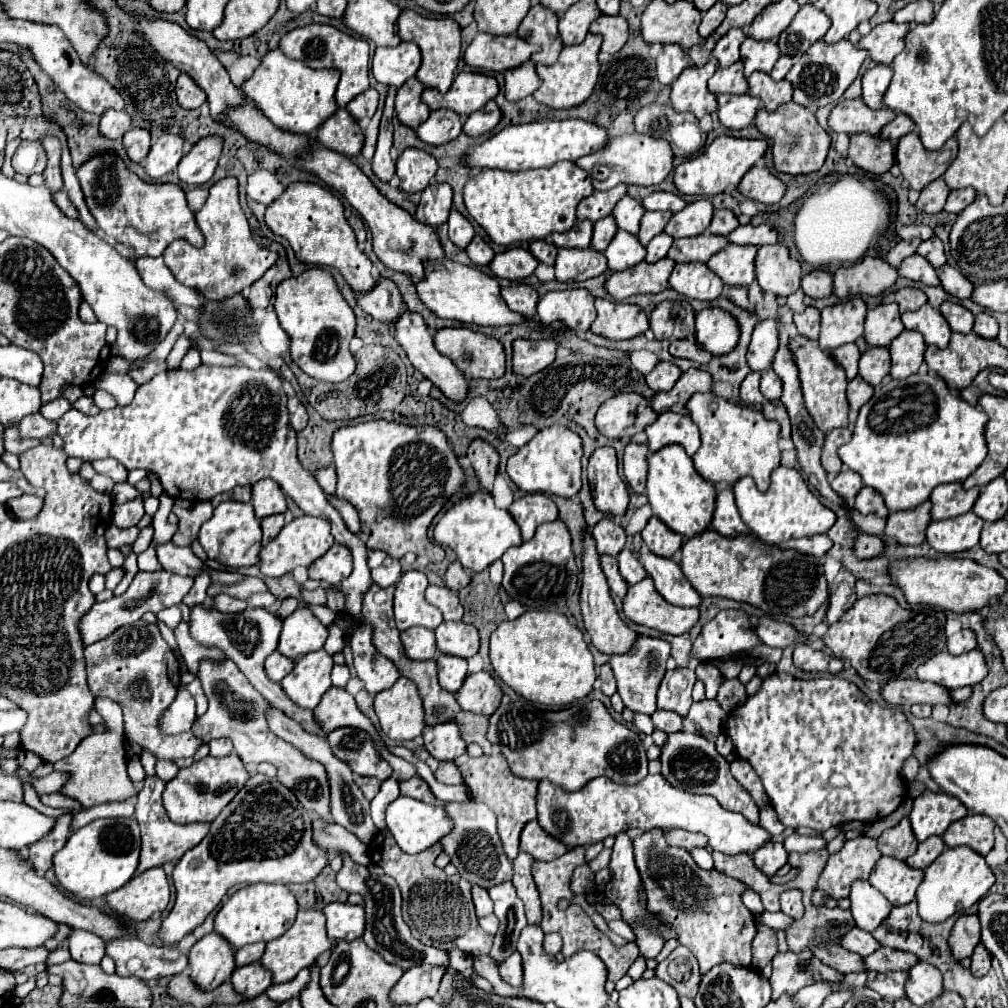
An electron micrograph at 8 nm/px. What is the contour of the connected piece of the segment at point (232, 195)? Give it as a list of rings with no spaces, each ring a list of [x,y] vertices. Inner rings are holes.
[[[232,176],[210,188],[204,208],[196,212],[196,222],[206,238],[204,248],[194,248],[184,240],[174,240],[164,250],[164,262],[180,284],[198,290],[208,300],[220,302],[222,298],[244,292],[244,288],[262,278],[264,272],[278,260],[276,252],[264,250],[254,242],[248,220],[238,202],[238,180]]]

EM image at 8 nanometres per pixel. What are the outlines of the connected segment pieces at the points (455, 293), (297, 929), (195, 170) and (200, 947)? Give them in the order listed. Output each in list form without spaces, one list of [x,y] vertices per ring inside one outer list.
[[[424,260],[424,276],[416,280],[418,298],[432,310],[438,318],[460,320],[466,324],[480,324],[480,326],[508,326],[508,324],[524,324],[524,326],[538,326],[534,320],[524,320],[520,314],[508,310],[506,302],[500,298],[498,280],[480,272],[474,266],[466,266],[454,260]]]
[[[300,910],[296,916],[296,922],[292,924],[290,930],[286,930],[286,934],[282,934],[280,938],[274,938],[266,944],[266,952],[262,956],[262,964],[266,968],[272,970],[274,974],[274,982],[290,982],[304,966],[308,966],[310,962],[314,962],[320,954],[324,954],[326,950],[330,950],[332,942],[326,936],[326,920],[324,914],[318,910]]]
[[[206,136],[180,160],[178,178],[190,186],[200,186],[208,182],[216,170],[222,152],[222,140],[216,136]]]
[[[206,934],[188,954],[190,978],[202,990],[214,990],[232,976],[236,968],[234,954],[236,950],[230,950],[230,942],[226,942],[220,934]]]

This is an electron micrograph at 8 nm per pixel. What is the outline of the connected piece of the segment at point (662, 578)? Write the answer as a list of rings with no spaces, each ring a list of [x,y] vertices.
[[[648,550],[640,552],[640,562],[646,568],[648,576],[654,580],[656,590],[674,606],[684,608],[698,608],[702,602],[702,596],[686,582],[686,576],[682,574],[680,566],[674,560],[660,558],[650,554]]]

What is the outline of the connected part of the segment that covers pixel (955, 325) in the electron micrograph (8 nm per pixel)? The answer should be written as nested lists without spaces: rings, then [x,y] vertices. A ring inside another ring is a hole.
[[[944,302],[940,306],[940,312],[942,316],[948,320],[952,332],[960,332],[960,334],[966,334],[966,332],[972,332],[972,326],[974,326],[974,314],[970,310],[966,310],[964,306],[956,304],[956,302]]]

